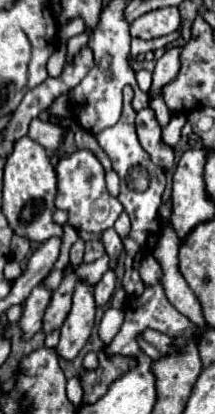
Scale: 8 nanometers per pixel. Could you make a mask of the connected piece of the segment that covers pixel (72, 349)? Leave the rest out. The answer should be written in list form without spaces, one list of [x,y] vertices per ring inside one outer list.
[[[77,283],[73,293],[73,307],[61,327],[61,339],[55,349],[57,355],[65,361],[75,359],[91,335],[93,323],[95,323],[93,287],[87,283]]]

